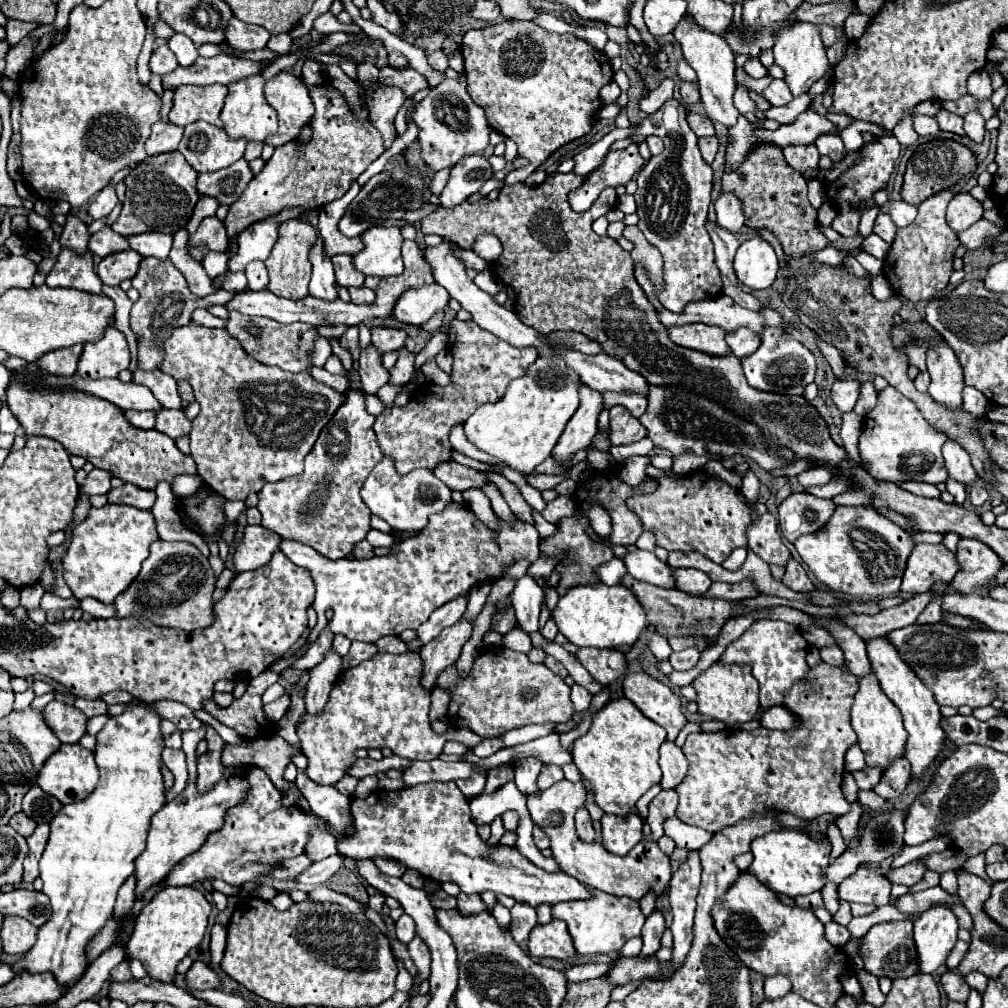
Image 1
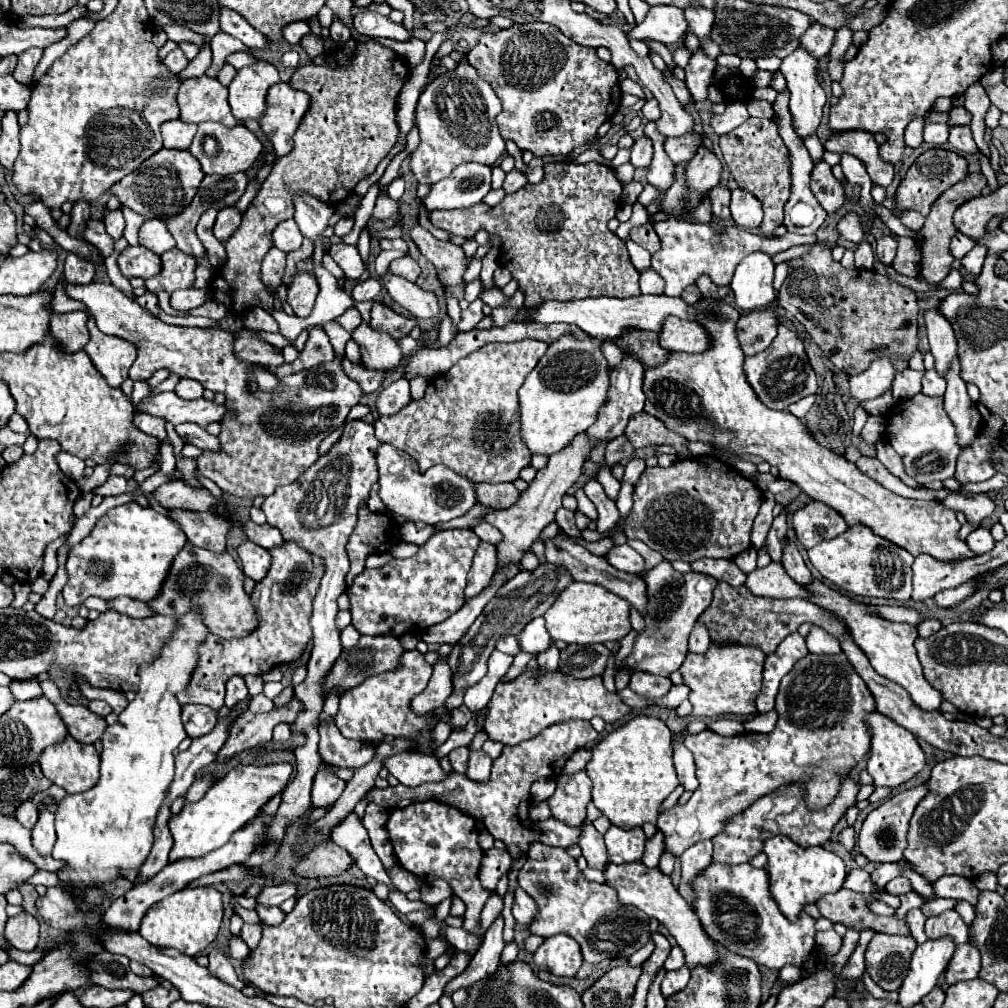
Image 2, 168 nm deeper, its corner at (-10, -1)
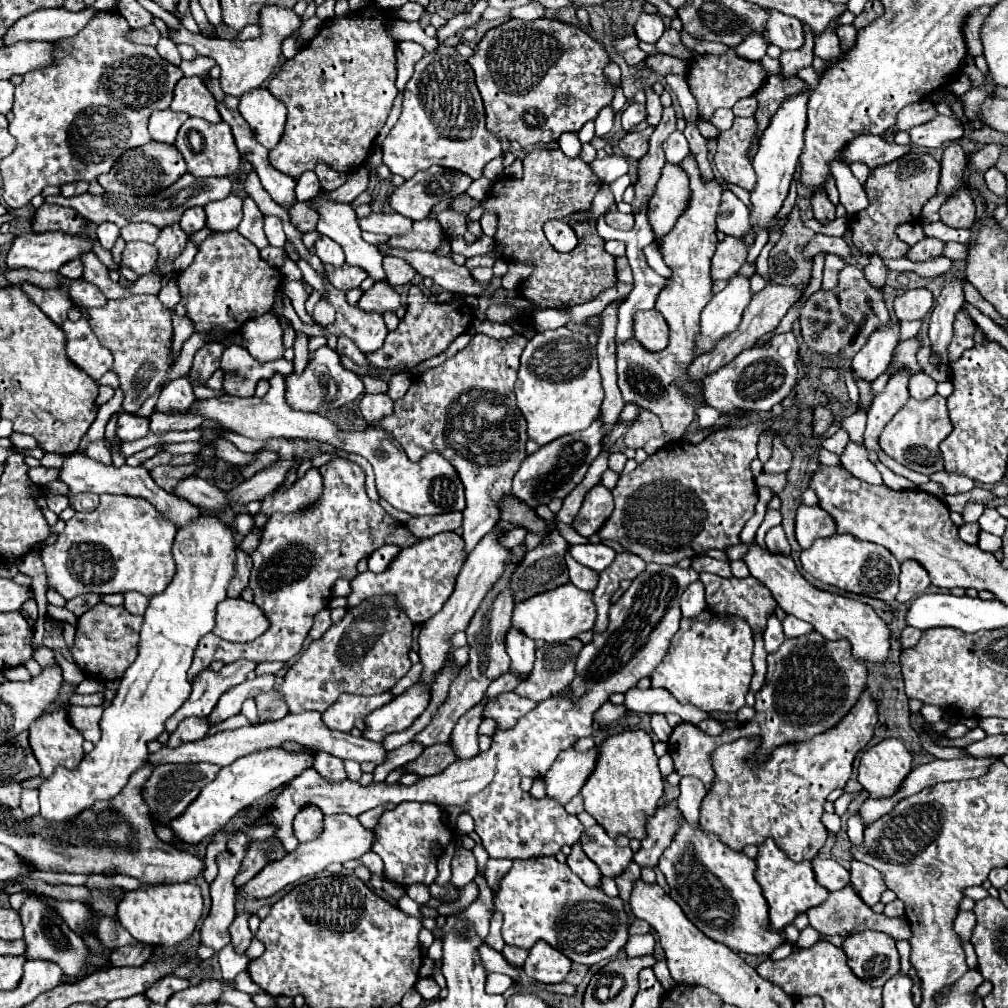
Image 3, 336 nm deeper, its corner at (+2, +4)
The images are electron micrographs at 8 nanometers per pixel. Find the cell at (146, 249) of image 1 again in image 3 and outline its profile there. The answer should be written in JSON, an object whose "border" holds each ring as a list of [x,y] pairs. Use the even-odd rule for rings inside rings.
{"border":[[[136,222],[136,224],[128,224],[122,228],[122,238],[124,242],[132,242],[132,240],[142,240],[142,242],[148,242],[148,244],[154,244],[156,238],[158,238],[160,230],[150,224],[150,222]]]}

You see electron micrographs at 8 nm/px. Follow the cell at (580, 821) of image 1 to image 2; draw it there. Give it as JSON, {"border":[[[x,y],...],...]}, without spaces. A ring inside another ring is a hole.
{"border":[[[584,823],[580,829],[582,829],[582,833],[580,833],[580,839],[578,839],[578,845],[582,847],[582,855],[586,857],[588,867],[604,869],[604,865],[608,863],[604,835],[598,833],[592,823]]]}

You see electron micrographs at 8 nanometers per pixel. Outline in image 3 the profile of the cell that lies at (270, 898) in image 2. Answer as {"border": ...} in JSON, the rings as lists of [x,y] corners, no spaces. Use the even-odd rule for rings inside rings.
{"border":[[[240,914],[236,916],[234,924],[230,926],[230,936],[232,936],[232,946],[238,954],[244,954],[246,948],[250,946],[252,940],[252,932],[248,930],[248,914]]]}

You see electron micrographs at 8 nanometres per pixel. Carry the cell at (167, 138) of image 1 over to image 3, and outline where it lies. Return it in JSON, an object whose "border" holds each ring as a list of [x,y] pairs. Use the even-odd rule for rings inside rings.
{"border":[[[174,110],[152,112],[150,124],[148,124],[148,130],[150,130],[152,140],[164,142],[164,144],[174,144],[176,132],[186,122],[186,118],[188,118],[186,112],[174,112]]]}

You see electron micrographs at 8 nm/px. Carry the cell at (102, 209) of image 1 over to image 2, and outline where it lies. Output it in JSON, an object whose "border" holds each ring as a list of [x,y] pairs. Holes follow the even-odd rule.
{"border":[[[104,207],[104,225],[106,225],[106,231],[108,235],[112,235],[114,239],[122,237],[122,231],[124,231],[124,215],[120,209],[108,209]]]}

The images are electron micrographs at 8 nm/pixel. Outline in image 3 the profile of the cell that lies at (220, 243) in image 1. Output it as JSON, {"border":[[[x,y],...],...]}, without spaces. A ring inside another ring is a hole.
{"border":[[[236,194],[226,196],[224,200],[210,202],[204,206],[208,222],[206,226],[214,232],[230,232],[236,230],[236,226],[242,220],[242,198]]]}

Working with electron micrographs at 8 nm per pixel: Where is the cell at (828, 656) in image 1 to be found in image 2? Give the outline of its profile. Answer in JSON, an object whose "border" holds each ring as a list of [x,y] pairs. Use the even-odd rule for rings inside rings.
{"border":[[[812,627],[812,631],[806,637],[806,645],[810,653],[818,653],[818,655],[836,655],[842,653],[840,643],[834,635],[826,633],[822,627]]]}

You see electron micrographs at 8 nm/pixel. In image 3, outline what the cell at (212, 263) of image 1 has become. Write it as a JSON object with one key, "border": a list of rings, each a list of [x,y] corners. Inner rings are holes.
{"border":[[[194,206],[194,208],[188,208],[180,220],[180,228],[186,232],[186,234],[194,234],[198,230],[202,230],[206,226],[206,214],[204,214],[204,208],[202,206]]]}

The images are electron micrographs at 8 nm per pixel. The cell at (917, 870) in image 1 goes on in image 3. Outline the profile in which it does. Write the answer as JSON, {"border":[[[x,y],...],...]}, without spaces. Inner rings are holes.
{"border":[[[854,860],[850,870],[850,886],[868,906],[874,906],[876,902],[880,902],[880,894],[886,890],[882,884],[882,876],[878,876],[878,870]]]}

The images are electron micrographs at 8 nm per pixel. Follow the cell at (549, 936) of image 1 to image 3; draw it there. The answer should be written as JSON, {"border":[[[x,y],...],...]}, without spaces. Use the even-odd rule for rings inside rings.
{"border":[[[536,942],[534,948],[528,952],[528,958],[524,962],[524,972],[538,982],[556,984],[564,982],[566,974],[570,972],[570,960],[562,956],[558,950],[550,948],[546,942]]]}

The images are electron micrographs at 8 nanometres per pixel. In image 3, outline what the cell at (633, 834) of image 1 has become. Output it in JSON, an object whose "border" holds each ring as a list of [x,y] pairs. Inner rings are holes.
{"border":[[[598,824],[586,828],[580,836],[580,846],[584,854],[600,868],[602,876],[616,878],[632,862],[632,850],[626,836],[610,838]]]}

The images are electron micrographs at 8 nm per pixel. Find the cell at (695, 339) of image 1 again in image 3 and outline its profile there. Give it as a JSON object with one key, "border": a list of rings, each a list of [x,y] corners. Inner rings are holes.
{"border":[[[656,310],[638,312],[634,316],[634,340],[638,340],[646,350],[660,352],[668,346],[670,330],[666,328],[666,320]]]}

